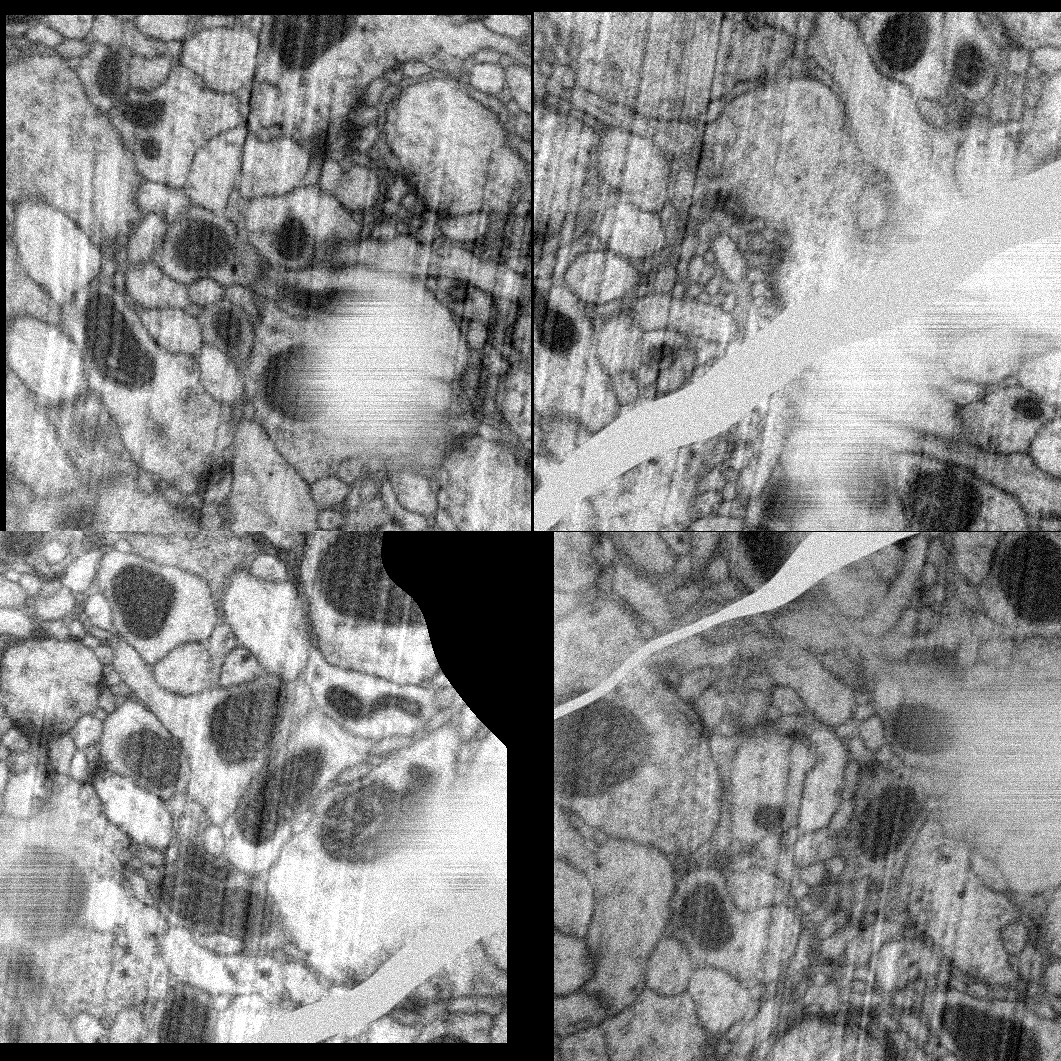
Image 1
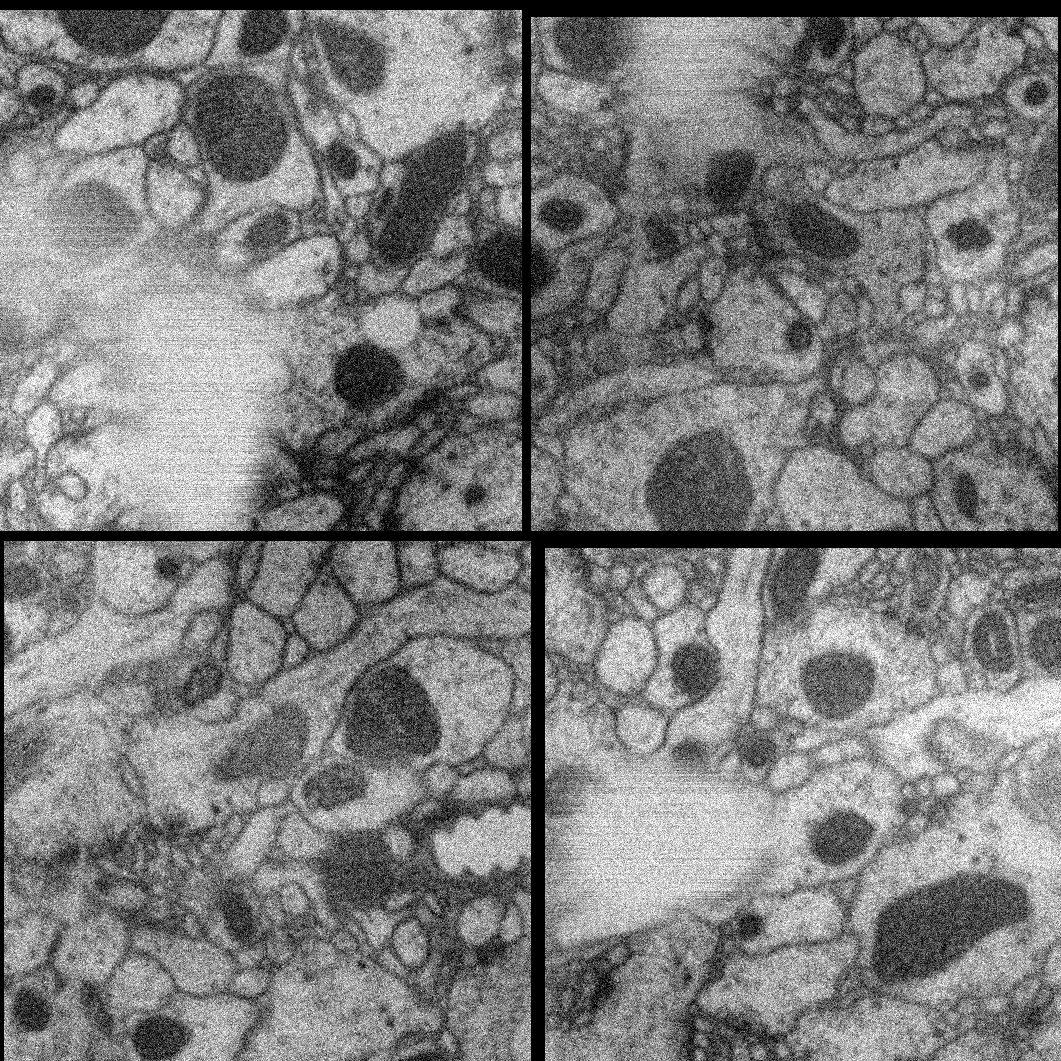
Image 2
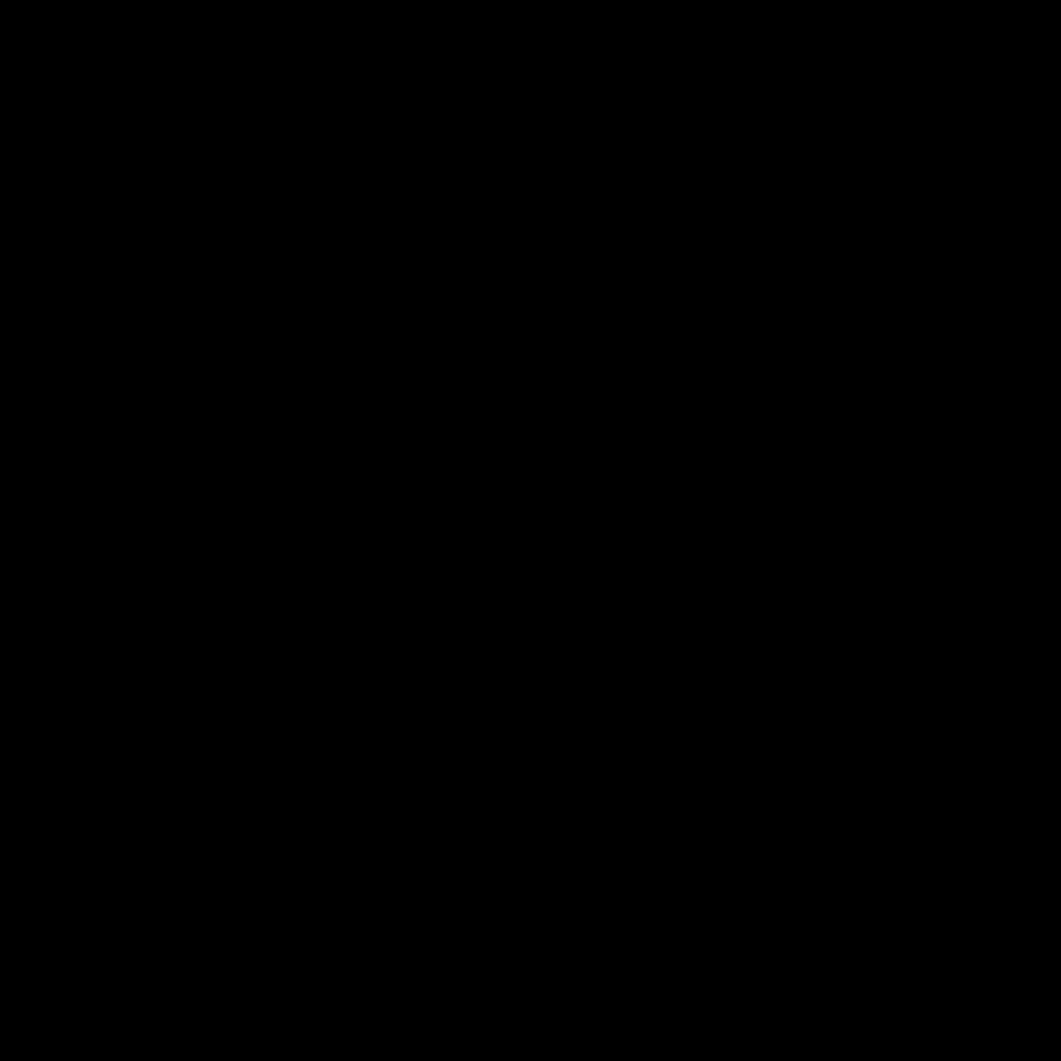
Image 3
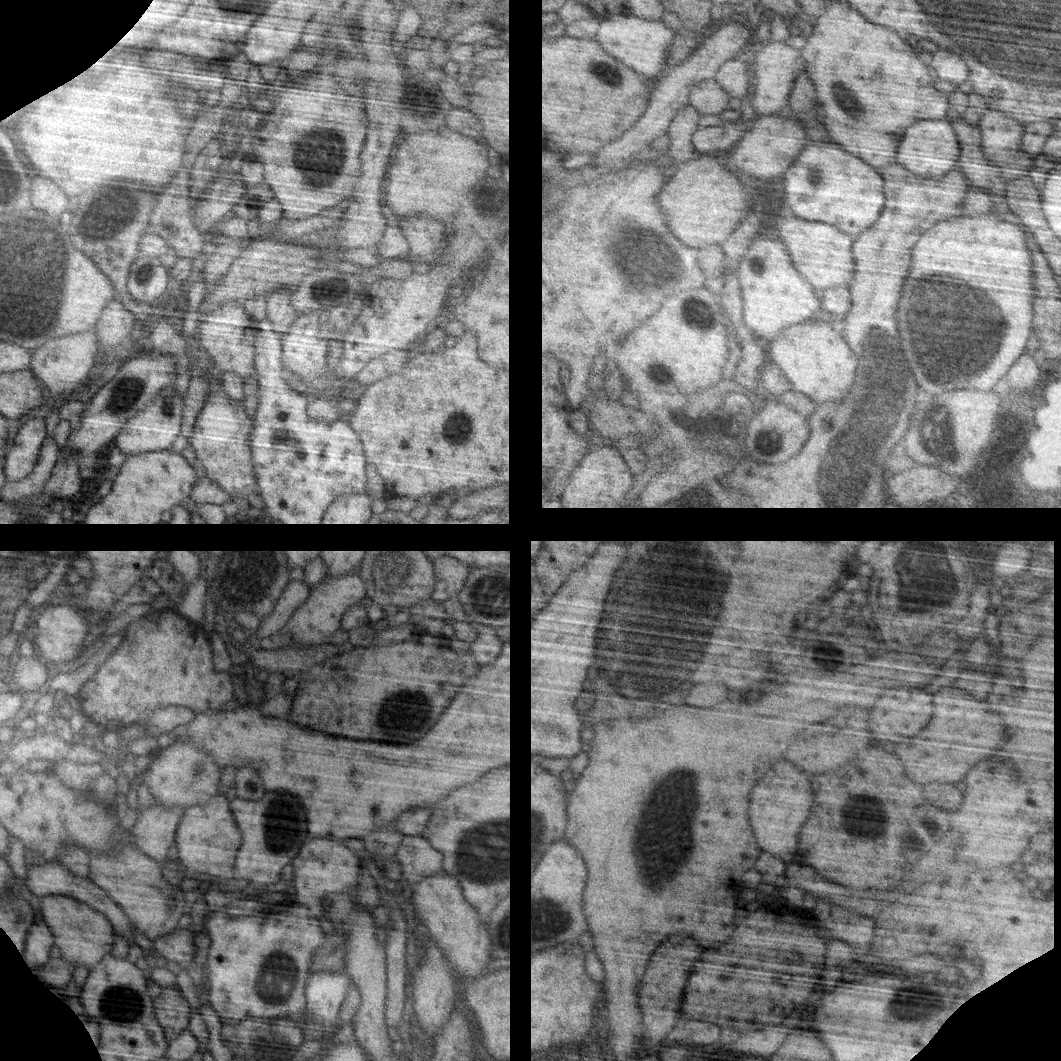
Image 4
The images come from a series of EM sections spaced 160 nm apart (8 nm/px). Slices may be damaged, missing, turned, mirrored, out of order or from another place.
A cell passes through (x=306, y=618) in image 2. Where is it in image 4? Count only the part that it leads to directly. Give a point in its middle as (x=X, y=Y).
(x=824, y=254)

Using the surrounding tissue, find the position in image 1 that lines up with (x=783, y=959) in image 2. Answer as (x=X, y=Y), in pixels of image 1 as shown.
(x=27, y=387)

